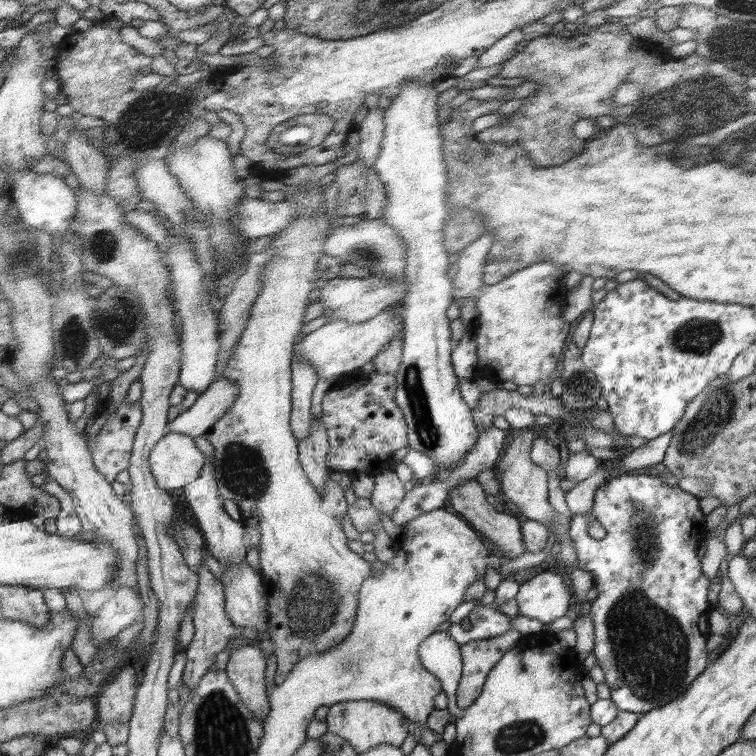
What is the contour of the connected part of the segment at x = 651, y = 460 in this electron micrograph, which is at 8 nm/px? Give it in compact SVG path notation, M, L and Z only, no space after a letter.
M673 431L660 436L659 439L648 441L640 448L633 449L630 454L624 455L620 460L618 472L633 474L634 470L660 464L665 457L665 450L669 446L672 436L674 436Z

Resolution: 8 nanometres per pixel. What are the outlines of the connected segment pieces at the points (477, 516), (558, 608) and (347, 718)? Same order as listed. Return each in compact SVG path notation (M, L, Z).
M467 478L450 491L448 501L458 515L463 516L463 519L467 520L467 523L475 528L476 532L480 532L495 546L495 550L501 551L502 556L506 558L523 556L528 548L524 542L521 518L510 516L505 511L496 511L493 505L486 501L486 497L487 494L484 493L476 478Z
M543 571L520 585L515 599L520 615L551 623L568 612L570 593L560 574Z
M372 700L334 704L330 707L326 723L328 723L328 731L347 740L358 755L380 744L389 744L398 748L409 735L408 729L404 727L404 714L400 713L400 710Z

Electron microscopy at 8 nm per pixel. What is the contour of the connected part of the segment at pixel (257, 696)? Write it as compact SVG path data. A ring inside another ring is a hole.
M242 642L230 655L225 669L236 693L256 719L264 719L269 712L266 692L266 656L254 649L250 642Z

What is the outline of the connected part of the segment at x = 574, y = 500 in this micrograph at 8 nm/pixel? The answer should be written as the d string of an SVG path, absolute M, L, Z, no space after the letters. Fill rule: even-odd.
M600 463L592 476L580 481L574 488L565 492L566 504L570 512L573 515L589 514L592 510L594 493L610 476L610 468L604 463Z

